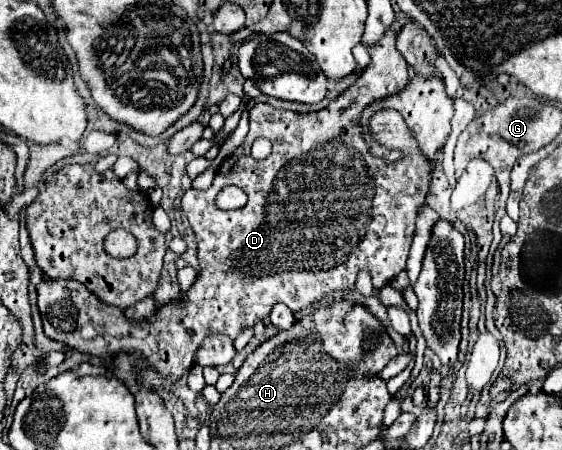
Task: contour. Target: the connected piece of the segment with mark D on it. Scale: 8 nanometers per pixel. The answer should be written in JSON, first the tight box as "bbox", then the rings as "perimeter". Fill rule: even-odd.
{"bbox":[38,27,430,383],"perimeter":[[[388,27],[380,41],[366,45],[370,53],[368,67],[362,69],[356,83],[332,99],[326,109],[306,115],[274,109],[266,103],[256,103],[250,109],[250,131],[236,153],[222,161],[212,187],[208,191],[186,191],[182,195],[182,213],[188,217],[198,241],[200,273],[178,301],[162,305],[146,319],[132,321],[126,317],[124,309],[100,301],[78,281],[44,279],[38,285],[38,307],[46,337],[80,353],[98,357],[104,363],[126,353],[146,361],[146,365],[160,373],[162,379],[174,383],[196,365],[196,351],[206,337],[226,335],[234,341],[244,329],[252,329],[256,321],[270,317],[276,303],[284,303],[296,313],[334,291],[350,293],[360,271],[370,273],[376,289],[386,287],[402,269],[406,269],[416,211],[424,205],[430,183],[430,165],[422,157],[420,173],[416,173],[416,161],[410,165],[410,173],[402,173],[396,163],[386,165],[382,159],[370,157],[368,145],[360,137],[360,111],[374,99],[398,93],[408,83],[408,63],[396,49],[396,37],[398,33],[394,27]],[[256,137],[272,141],[272,155],[264,161],[254,161],[250,157],[250,147]],[[226,185],[236,185],[248,195],[248,203],[242,209],[222,211],[216,207],[214,199]]]}

